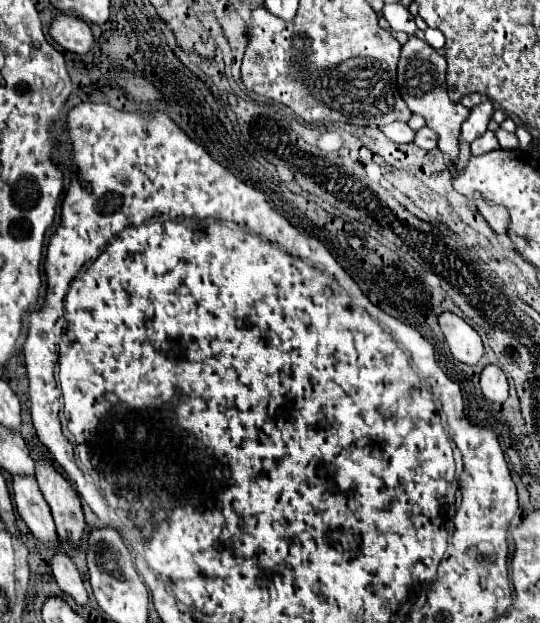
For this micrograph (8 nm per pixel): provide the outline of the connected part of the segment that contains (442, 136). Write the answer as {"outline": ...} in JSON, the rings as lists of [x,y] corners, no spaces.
{"outline":[[[409,37],[409,41],[401,47],[399,57],[399,71],[397,71],[397,83],[401,97],[405,97],[405,103],[409,109],[417,115],[423,115],[427,121],[427,127],[437,131],[439,135],[439,149],[447,153],[451,159],[457,159],[459,155],[459,131],[461,123],[467,119],[469,109],[461,103],[449,101],[449,95],[445,93],[445,57],[435,51],[429,43],[421,41],[419,37]]]}

